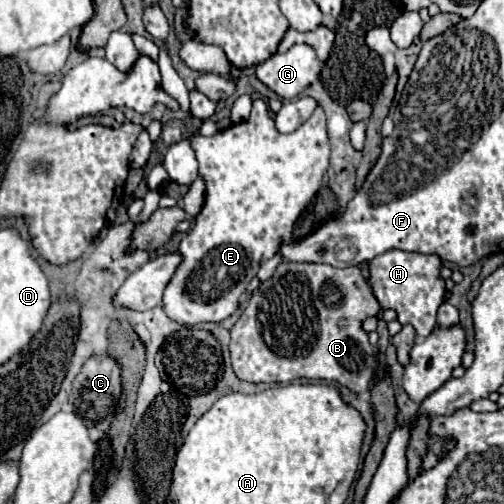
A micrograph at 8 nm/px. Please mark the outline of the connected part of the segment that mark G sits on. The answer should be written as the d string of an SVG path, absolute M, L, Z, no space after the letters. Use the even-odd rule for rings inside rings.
M297 44L285 54L273 54L255 68L255 76L283 100L297 98L309 84L319 80L319 74L321 64L307 44Z

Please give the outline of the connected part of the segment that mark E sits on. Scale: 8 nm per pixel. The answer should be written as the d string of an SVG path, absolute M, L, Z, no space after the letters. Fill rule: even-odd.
M255 100L249 120L233 124L227 130L221 130L219 134L211 138L193 136L191 142L193 142L193 152L199 162L199 174L207 182L205 204L195 218L193 230L189 230L183 236L177 248L177 254L181 254L183 260L177 266L173 278L169 280L163 292L165 314L171 320L179 322L181 326L221 322L237 310L239 298L247 290L247 284L257 274L259 266L279 252L281 242L289 242L289 238L293 238L293 226L297 218L301 216L301 212L309 206L309 202L321 190L323 174L329 166L329 138L325 130L325 114L321 108L315 108L313 116L307 122L303 122L293 134L281 134L277 132L273 118L269 116L267 104L263 100ZM201 260L207 260L207 282L211 284L211 292L207 294L207 298L203 298L199 290L199 284L205 284L205 282L191 280Z

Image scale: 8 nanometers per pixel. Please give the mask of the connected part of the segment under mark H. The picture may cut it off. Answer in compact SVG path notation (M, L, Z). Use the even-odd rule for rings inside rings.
M389 250L371 260L369 284L373 286L373 292L379 298L383 310L393 308L399 314L397 320L401 324L411 324L419 336L429 336L435 326L437 308L445 300L445 282L439 278L439 268L441 268L439 256Z

